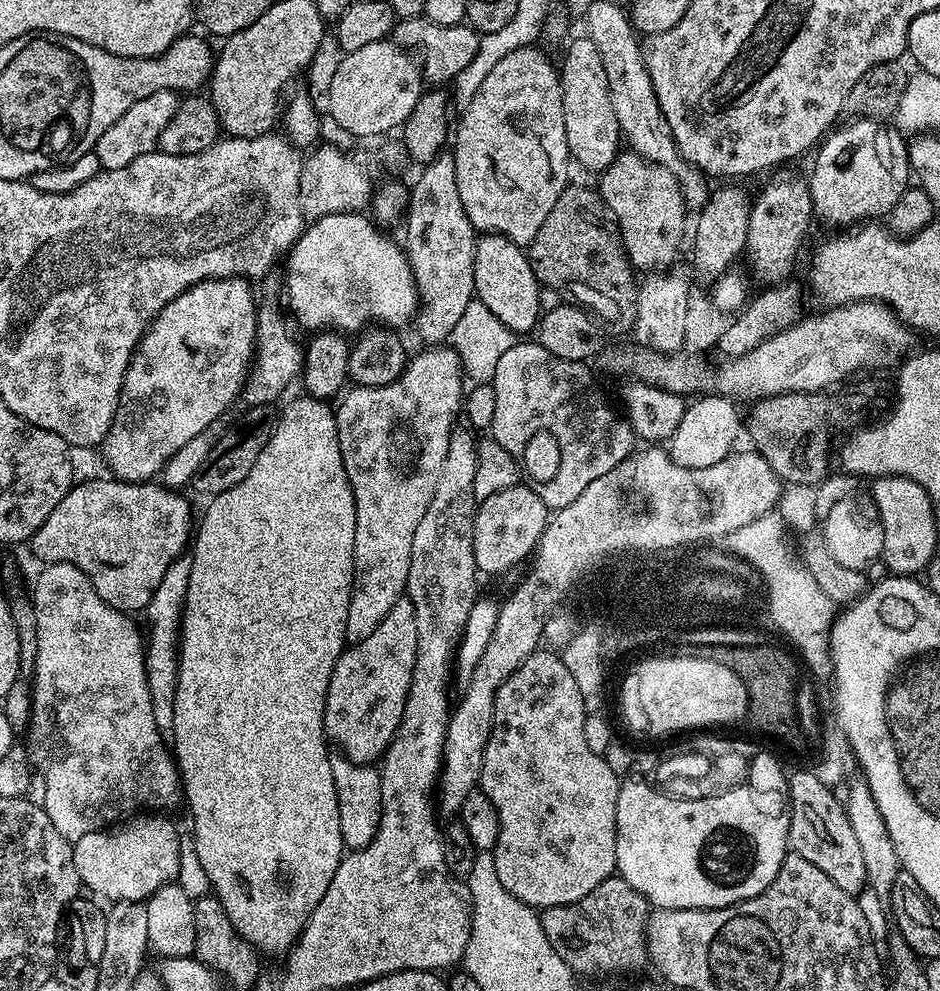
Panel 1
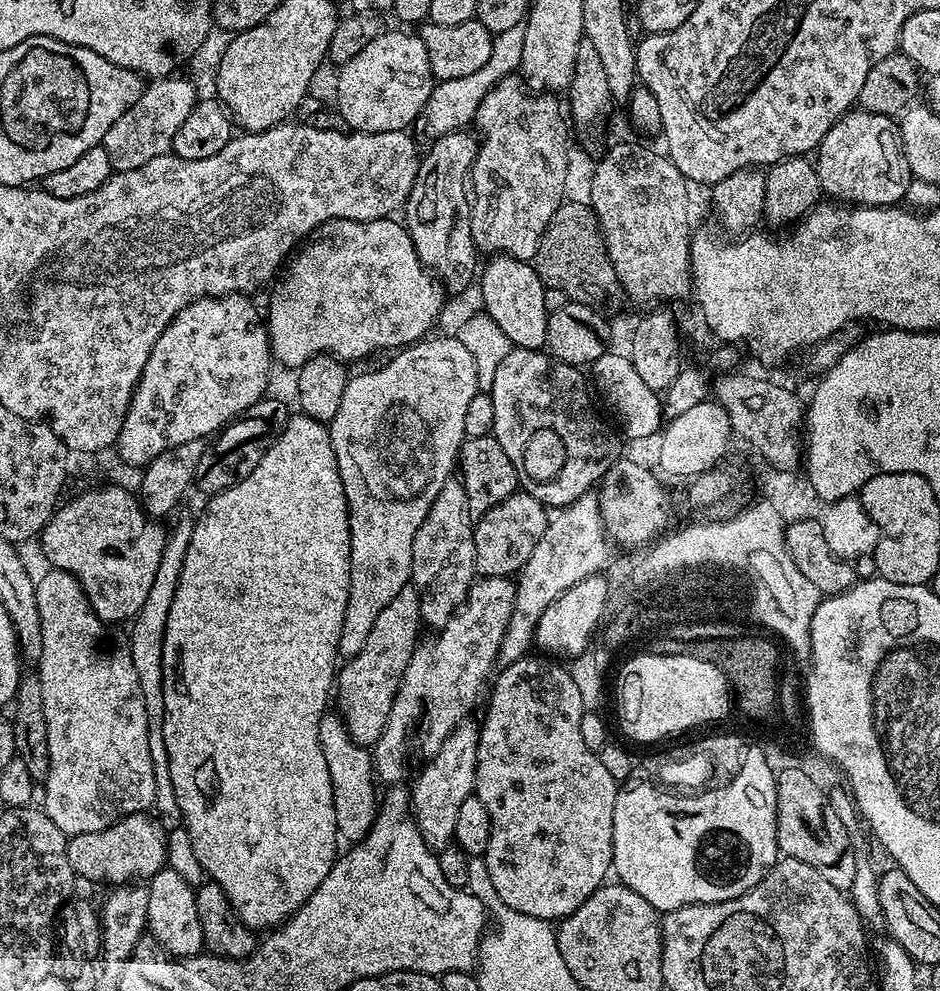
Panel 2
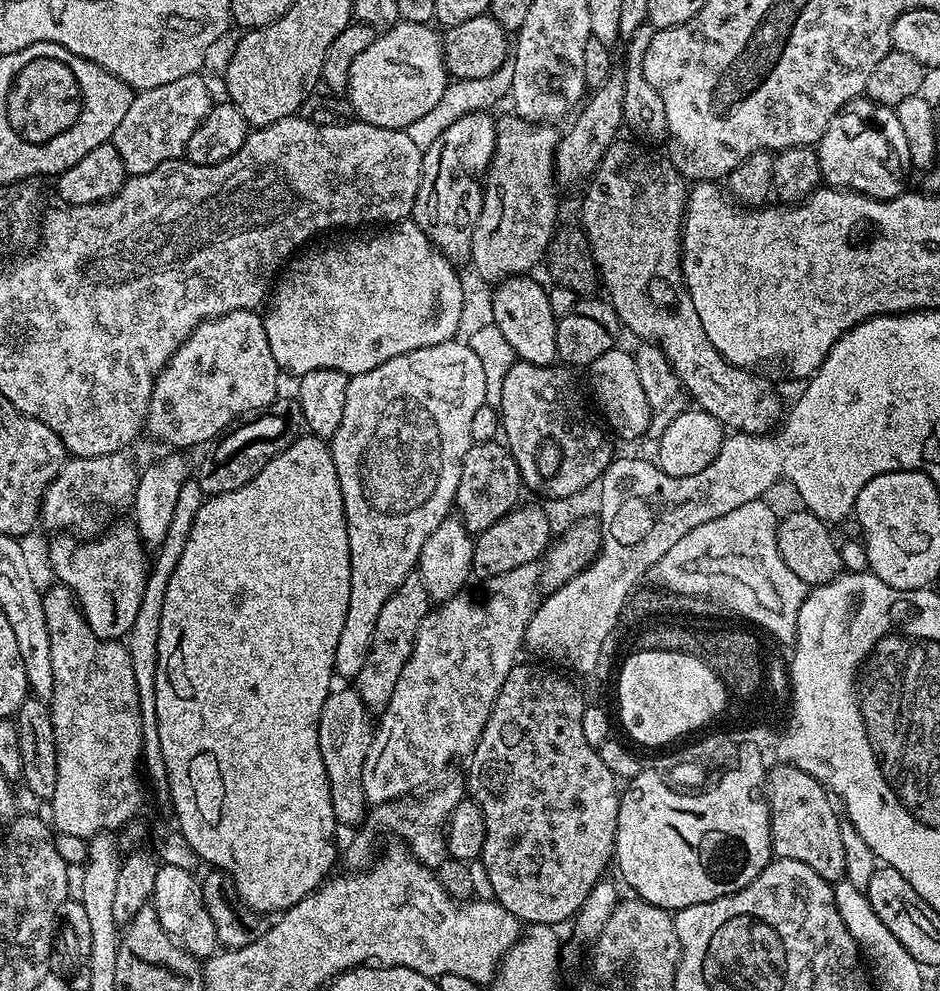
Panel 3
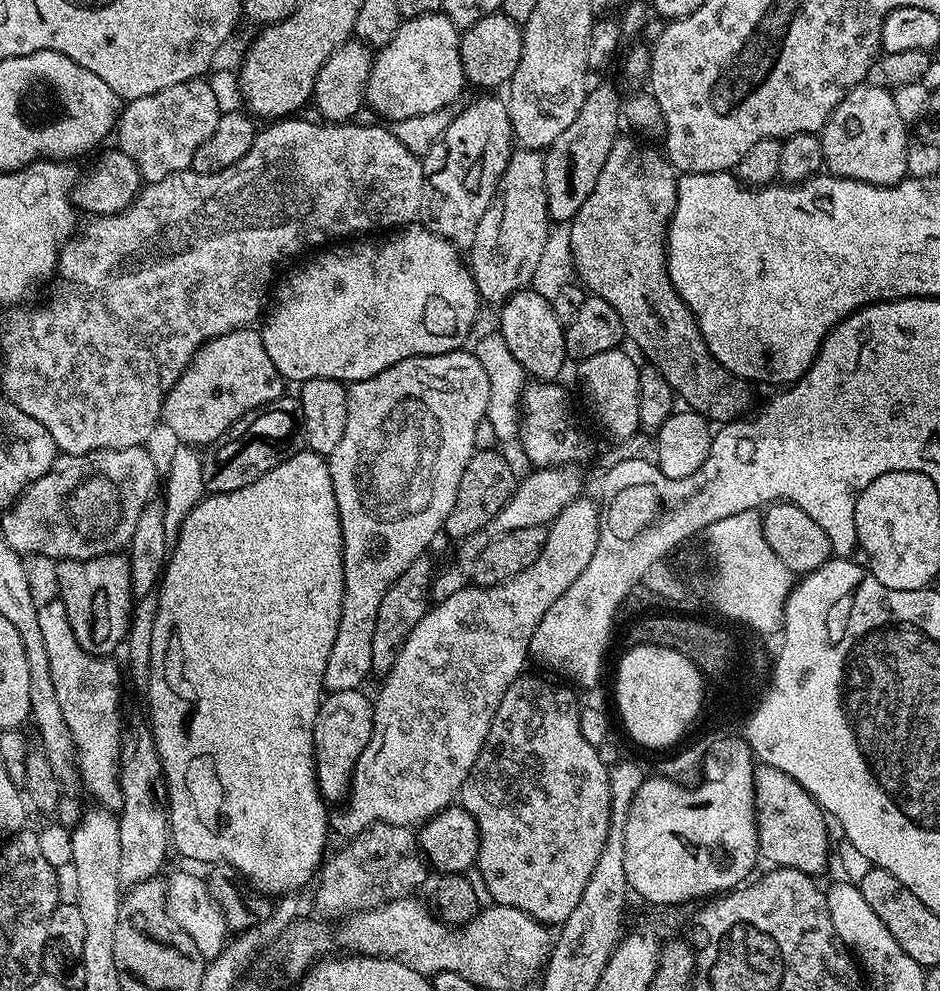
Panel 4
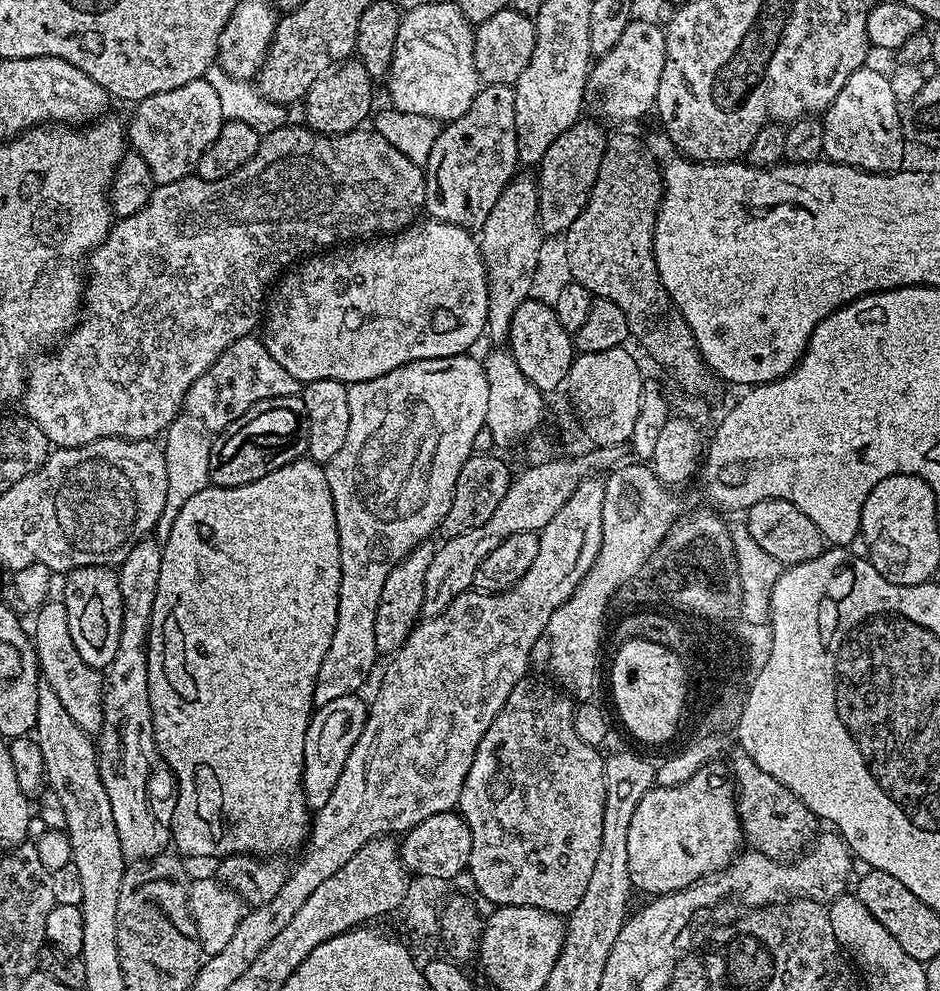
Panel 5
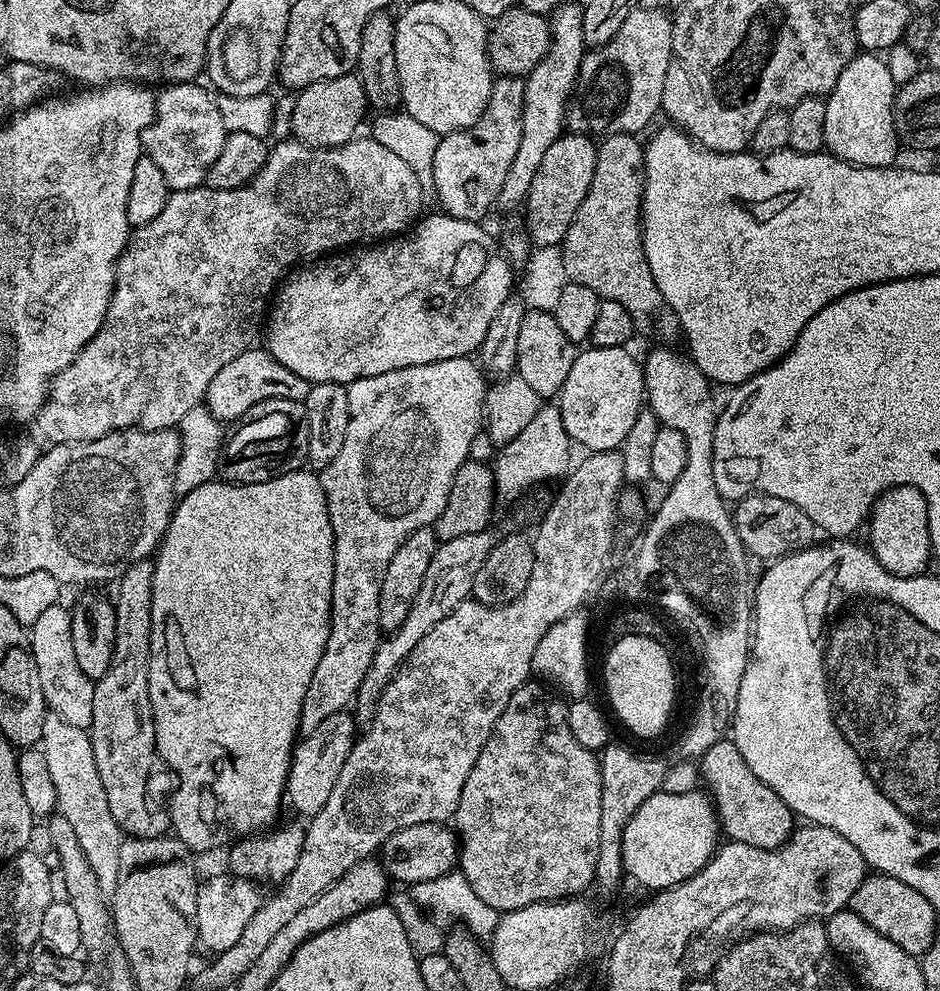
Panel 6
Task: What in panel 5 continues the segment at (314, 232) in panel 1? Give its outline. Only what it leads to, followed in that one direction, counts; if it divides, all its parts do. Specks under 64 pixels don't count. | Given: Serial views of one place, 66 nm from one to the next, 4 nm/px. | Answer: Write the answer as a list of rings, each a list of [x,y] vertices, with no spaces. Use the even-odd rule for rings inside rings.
[[[420,218],[401,228],[395,234],[384,234],[379,238],[368,238],[351,246],[336,246],[319,254],[309,255],[301,259],[295,266],[289,267],[279,277],[278,283],[271,289],[266,300],[266,311],[262,316],[262,339],[266,350],[270,350],[270,358],[282,366],[289,374],[301,382],[309,380],[337,380],[343,384],[366,382],[370,378],[378,378],[398,366],[406,366],[410,362],[429,360],[430,358],[446,358],[462,356],[479,336],[485,335],[488,326],[488,271],[480,253],[477,237],[467,228],[459,228],[453,224],[443,224],[431,218]]]

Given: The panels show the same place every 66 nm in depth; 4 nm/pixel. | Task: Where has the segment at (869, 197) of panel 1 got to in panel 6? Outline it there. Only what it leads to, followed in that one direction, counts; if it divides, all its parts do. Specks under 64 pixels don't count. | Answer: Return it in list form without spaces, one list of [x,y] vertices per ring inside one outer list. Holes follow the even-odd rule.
[[[857,54],[838,74],[838,82],[834,82],[831,92],[824,100],[826,106],[826,138],[824,148],[840,160],[855,164],[857,168],[890,168],[897,163],[896,144],[898,137],[894,126],[892,106],[896,103],[898,86],[894,78],[890,78],[887,63],[876,54]]]

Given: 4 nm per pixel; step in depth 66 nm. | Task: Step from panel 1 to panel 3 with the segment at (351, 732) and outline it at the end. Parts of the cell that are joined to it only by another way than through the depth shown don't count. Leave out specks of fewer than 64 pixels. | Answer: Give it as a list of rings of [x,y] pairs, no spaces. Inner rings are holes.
[[[418,574],[408,576],[406,582],[402,582],[402,586],[398,586],[398,590],[390,594],[390,598],[386,598],[386,606],[382,606],[378,622],[374,622],[370,654],[362,670],[354,678],[356,693],[373,713],[383,712],[390,702],[390,694],[394,694],[394,686],[402,674],[402,666],[406,666],[414,648],[418,626],[424,621],[429,610],[430,597],[426,594],[426,586],[422,586],[422,578]]]

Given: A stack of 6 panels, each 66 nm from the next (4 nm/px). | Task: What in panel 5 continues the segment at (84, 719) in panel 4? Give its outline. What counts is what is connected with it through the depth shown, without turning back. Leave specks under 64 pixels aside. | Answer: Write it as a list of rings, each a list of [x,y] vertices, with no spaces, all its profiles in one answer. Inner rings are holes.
[[[49,599],[35,609],[34,616],[36,616],[34,647],[36,661],[40,663],[43,683],[54,686],[54,690],[60,696],[65,698],[73,696],[76,700],[85,700],[86,703],[95,705],[102,692],[102,680],[97,669],[82,662],[82,654],[78,654],[74,646],[74,638],[70,638],[70,626],[66,618],[66,606],[63,599]]]

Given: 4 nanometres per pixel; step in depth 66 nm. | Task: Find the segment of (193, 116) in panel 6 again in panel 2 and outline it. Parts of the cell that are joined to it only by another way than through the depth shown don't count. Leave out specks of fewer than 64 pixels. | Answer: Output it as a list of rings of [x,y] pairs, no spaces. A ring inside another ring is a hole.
[[[156,78],[145,87],[142,98],[106,130],[102,147],[110,154],[110,162],[117,172],[138,170],[138,166],[146,166],[150,158],[166,156],[172,152],[174,134],[182,127],[182,122],[190,118],[190,110],[194,110],[198,93],[188,80],[177,78]]]

